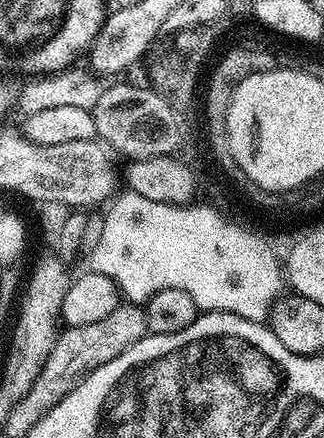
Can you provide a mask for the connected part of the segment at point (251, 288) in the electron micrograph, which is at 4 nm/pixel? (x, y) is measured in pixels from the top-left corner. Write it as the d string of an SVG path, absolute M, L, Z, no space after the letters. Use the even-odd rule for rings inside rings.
M124 191L124 194L122 193L123 192L107 206L106 212L104 213L105 223L103 224L102 239L99 240L97 246L90 249L90 255L92 255L91 268L95 270L95 272L106 275L112 279L118 288L120 288L120 292L125 302L143 306L144 302L149 301L158 291L162 291L163 289L178 289L180 291L186 291L186 295L190 295L190 299L194 299L196 308L200 311L233 313L242 319L250 319L251 321L258 321L261 323L267 322L269 318L271 318L274 312L274 306L281 300L282 294L280 294L280 292L283 291L284 287L286 289L286 273L274 259L276 253L267 246L267 243L262 243L260 240L256 240L256 237L240 232L240 229L236 229L234 225L225 224L216 214L208 212L208 208L185 210L180 209L177 205L155 202L154 199L142 199L142 195L138 195L131 191Z

